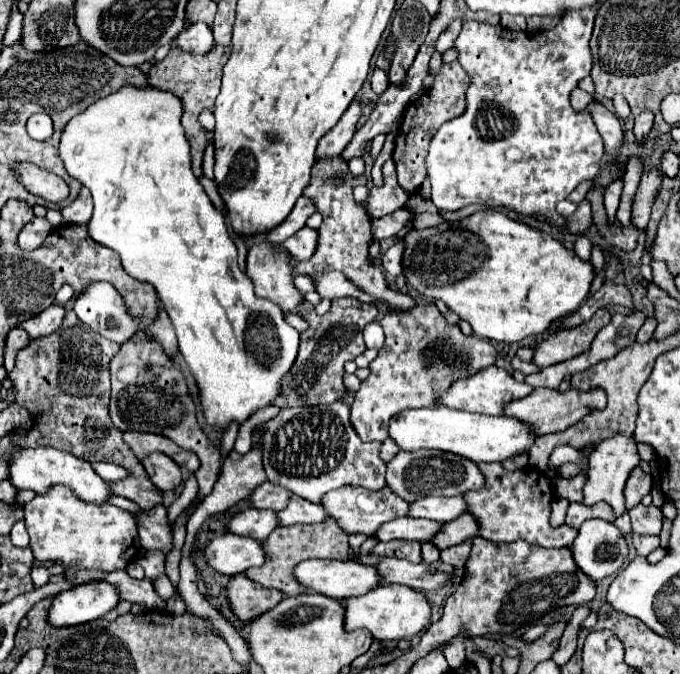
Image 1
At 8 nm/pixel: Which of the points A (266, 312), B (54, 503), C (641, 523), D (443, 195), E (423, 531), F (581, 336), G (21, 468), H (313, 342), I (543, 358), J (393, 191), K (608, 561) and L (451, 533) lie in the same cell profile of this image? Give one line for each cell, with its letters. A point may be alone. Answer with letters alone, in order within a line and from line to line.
A
B
C
D
E
F I
G
H
J
K
L

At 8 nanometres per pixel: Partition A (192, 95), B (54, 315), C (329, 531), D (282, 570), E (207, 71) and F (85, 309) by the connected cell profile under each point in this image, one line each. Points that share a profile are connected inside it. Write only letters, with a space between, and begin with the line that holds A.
A E
B
C D
F

